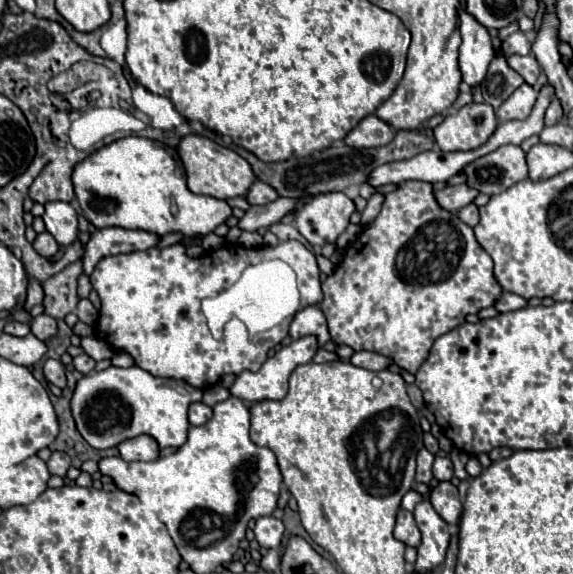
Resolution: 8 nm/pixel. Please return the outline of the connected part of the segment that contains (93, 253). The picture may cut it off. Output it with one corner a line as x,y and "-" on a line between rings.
101,228
95,230
83,254
83,270
89,276
95,264
109,254
123,254
135,250
149,250
161,240
159,234
145,230
125,230
125,228

